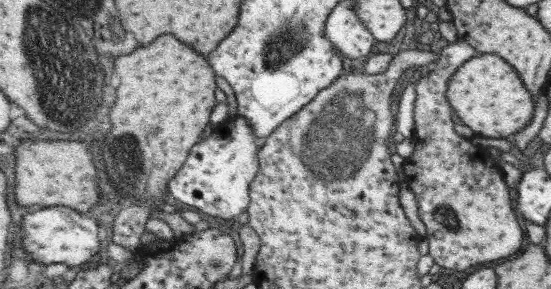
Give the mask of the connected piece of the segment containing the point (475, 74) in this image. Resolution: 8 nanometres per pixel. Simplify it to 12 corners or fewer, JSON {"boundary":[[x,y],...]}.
{"boundary":[[494,53],[450,83],[475,135],[511,138],[535,113],[513,66]]}

